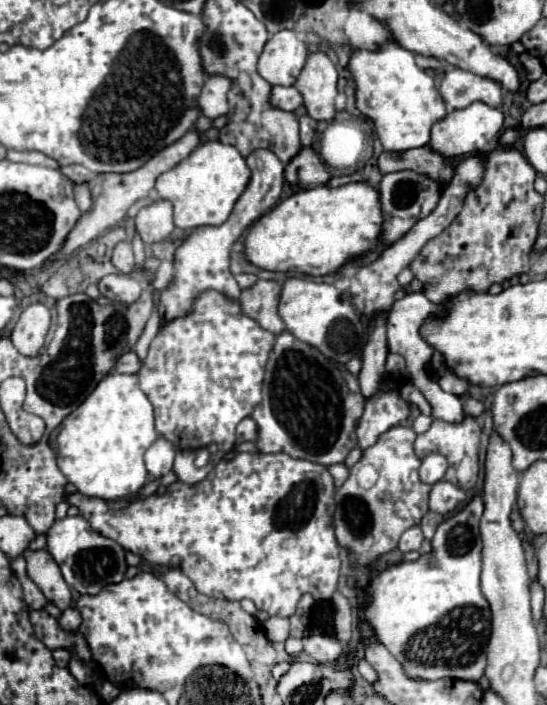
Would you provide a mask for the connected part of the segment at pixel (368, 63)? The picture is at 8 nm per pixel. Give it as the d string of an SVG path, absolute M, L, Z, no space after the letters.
M384 45L378 51L354 51L350 73L356 83L356 105L376 125L384 151L408 151L430 143L430 129L444 119L446 103L434 79L416 67L414 53L400 45Z

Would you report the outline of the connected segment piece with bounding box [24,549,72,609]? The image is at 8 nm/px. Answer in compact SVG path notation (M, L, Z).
M46 549L42 551L26 551L24 553L28 561L28 577L40 587L44 597L52 601L58 609L66 609L72 603L70 587L64 583L64 577L60 573L58 563L48 555Z

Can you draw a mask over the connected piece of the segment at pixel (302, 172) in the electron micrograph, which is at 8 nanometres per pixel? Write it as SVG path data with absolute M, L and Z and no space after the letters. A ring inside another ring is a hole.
M304 147L286 167L286 179L302 187L326 185L330 181L330 173L326 163L318 155L310 147Z

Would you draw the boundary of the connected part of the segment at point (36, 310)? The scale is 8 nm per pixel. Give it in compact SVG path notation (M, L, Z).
M32 303L28 309L22 311L16 327L12 329L10 339L22 355L36 357L44 347L48 327L50 327L50 309L42 303Z

